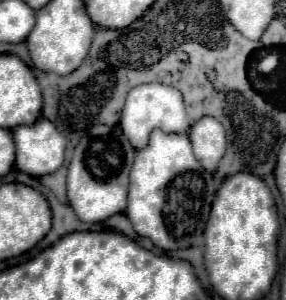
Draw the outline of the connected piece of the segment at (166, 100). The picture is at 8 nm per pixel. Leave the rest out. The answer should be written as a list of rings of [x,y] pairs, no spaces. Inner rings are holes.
[[[147,83],[147,85],[137,85],[129,91],[119,125],[121,125],[123,133],[129,137],[129,143],[135,149],[141,149],[147,145],[149,133],[155,127],[165,133],[187,133],[189,131],[189,117],[183,107],[183,97],[177,89],[163,85],[163,83]]]

